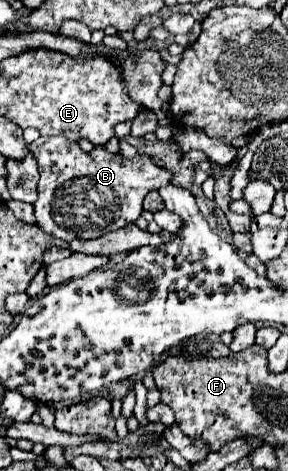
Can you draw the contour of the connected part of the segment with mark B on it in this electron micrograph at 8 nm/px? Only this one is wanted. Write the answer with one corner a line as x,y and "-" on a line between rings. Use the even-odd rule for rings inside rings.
41,136
29,146
29,150
33,150
41,174
37,184
39,200
35,202
37,226
47,234
61,238
65,242
77,238
93,240
135,222
141,216
143,210
141,202
145,194
151,190
159,190
159,186
165,186
167,182
173,180
173,172
165,168
157,168
149,156
135,156
129,160
123,154
107,152
103,146
95,146
91,152
83,152
77,142
69,142
63,136

